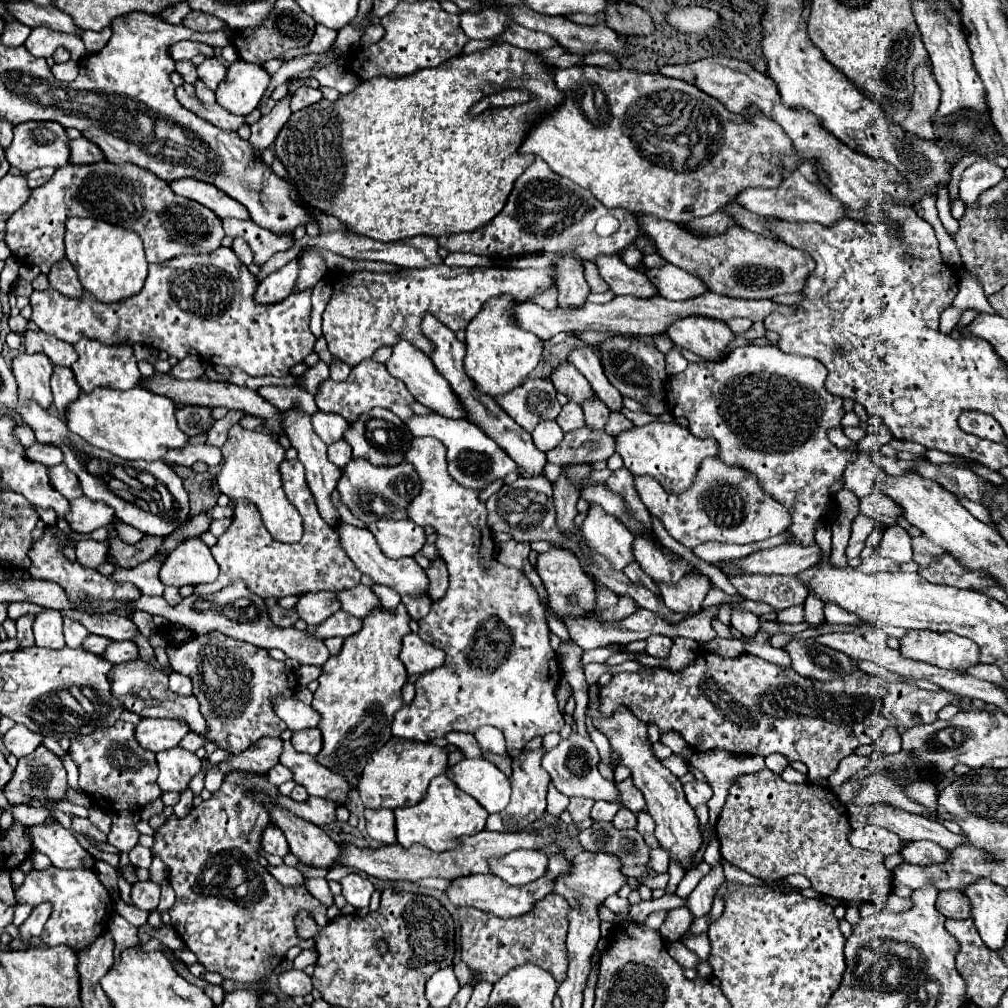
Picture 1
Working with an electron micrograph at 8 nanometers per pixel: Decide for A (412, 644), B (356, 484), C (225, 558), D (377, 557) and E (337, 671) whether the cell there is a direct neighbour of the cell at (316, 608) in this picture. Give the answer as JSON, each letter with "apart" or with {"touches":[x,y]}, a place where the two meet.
{"A":"apart","B":"apart","C":{"touches":[318,591]},"D":"apart","E":"apart"}

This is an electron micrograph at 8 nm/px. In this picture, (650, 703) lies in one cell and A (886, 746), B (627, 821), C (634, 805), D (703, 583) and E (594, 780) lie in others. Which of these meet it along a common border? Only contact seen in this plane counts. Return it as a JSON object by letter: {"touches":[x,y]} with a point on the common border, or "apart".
{"A":{"touches":[884,729]},"B":"apart","C":"apart","D":"apart","E":"apart"}

